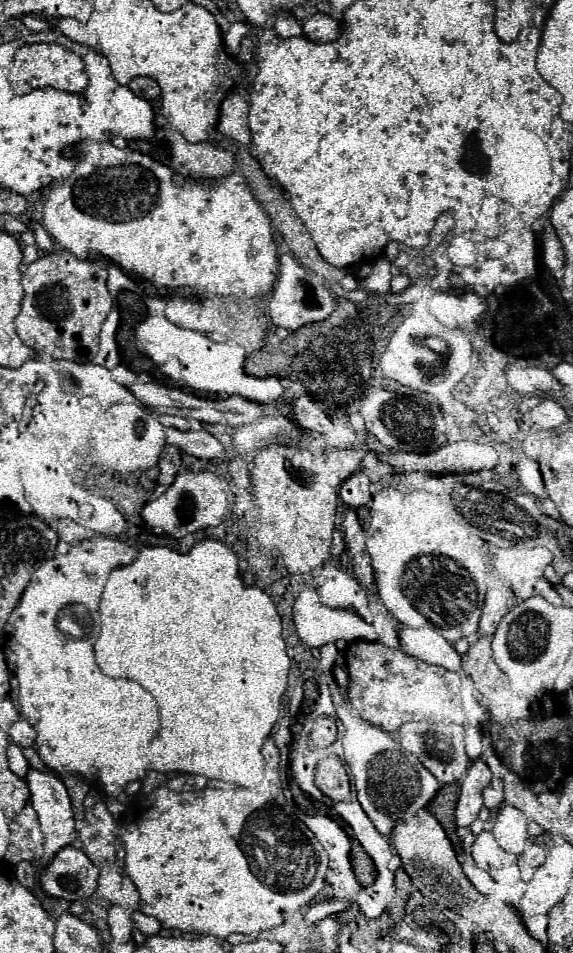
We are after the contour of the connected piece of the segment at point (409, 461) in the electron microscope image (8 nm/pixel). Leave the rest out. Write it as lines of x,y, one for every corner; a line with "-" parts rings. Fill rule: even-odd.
461,440
453,444
445,444
437,448
435,452
429,454
413,454
413,452
389,452
389,454
377,454
381,462
385,462
395,474
399,472
415,472
415,470
425,470
431,474
447,474
447,472
477,472
477,470
493,470
499,464
497,452
483,444
483,442
473,442
473,440

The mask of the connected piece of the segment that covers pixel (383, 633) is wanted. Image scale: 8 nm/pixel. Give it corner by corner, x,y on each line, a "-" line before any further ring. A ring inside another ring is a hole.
371,602
371,608
373,608
373,630
375,634
379,636
379,642
383,646
389,646
389,648
399,648
399,642
397,642
397,622
395,618
391,618
385,608
381,606
381,602

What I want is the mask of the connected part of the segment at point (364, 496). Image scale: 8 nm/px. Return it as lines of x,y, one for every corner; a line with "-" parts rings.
357,470
353,476
349,476
341,488
339,488
341,498
349,504
349,506
365,506
371,502
371,494
369,494
369,478
365,476
363,470

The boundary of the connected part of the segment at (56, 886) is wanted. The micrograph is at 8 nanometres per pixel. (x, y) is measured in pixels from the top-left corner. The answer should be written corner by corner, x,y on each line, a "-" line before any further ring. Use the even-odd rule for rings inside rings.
65,846
47,864
41,876
41,886
55,898
77,902
95,892
97,874
97,868
91,864
85,852
75,846

